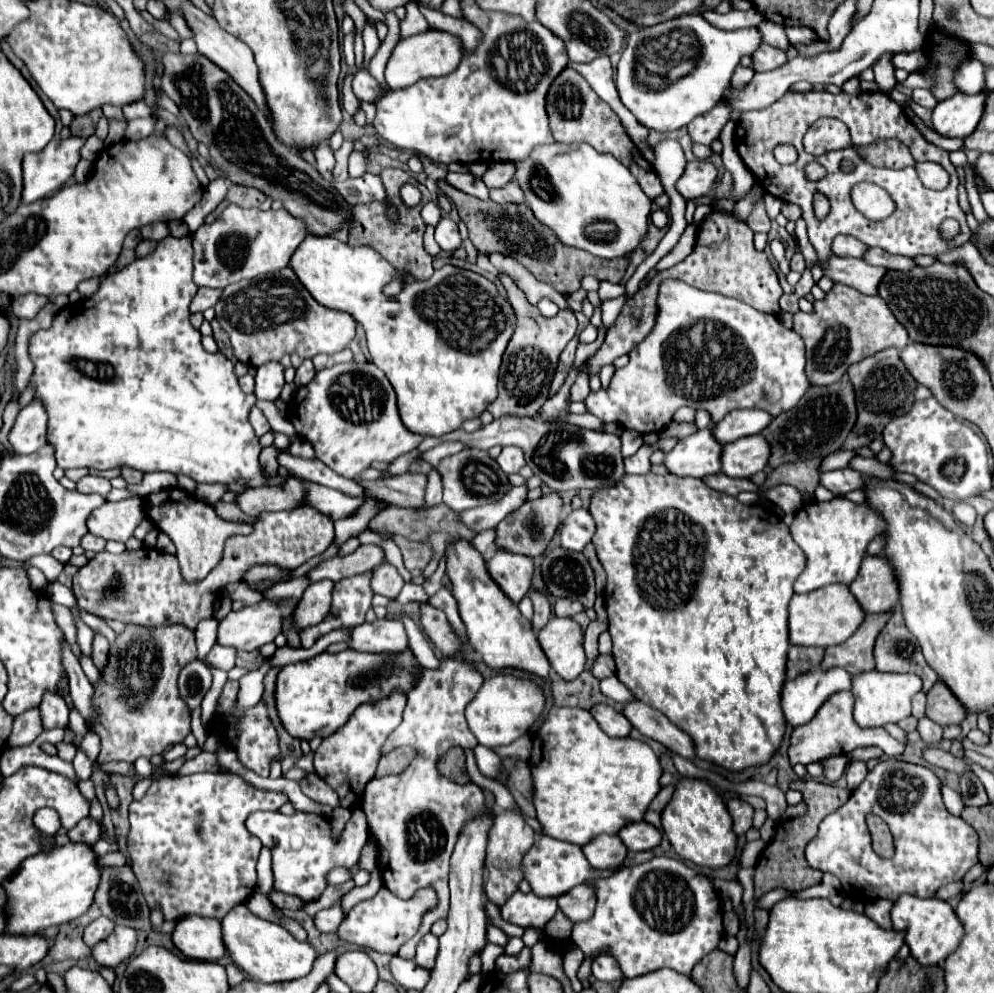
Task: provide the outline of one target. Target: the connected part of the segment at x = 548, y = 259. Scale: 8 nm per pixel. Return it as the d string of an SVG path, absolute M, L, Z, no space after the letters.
M440 181L440 191L458 207L458 213L468 227L470 241L474 243L474 247L478 251L482 251L486 255L498 251L498 253L514 257L528 271L532 271L532 275L538 281L552 285L562 295L570 295L576 289L580 289L580 279L584 275L594 275L594 277L606 279L610 283L620 283L624 277L624 271L628 265L626 257L622 257L622 259L600 259L600 257L590 255L588 251L564 245L556 237L556 233L550 227L542 225L534 217L530 207L526 207L526 205L508 203L504 207L504 205L494 203L494 201L480 201L478 197L466 195L466 193L450 187L446 181Z

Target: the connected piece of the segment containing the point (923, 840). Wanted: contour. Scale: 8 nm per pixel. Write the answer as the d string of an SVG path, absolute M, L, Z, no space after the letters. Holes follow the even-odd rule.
M900 759L880 761L866 775L860 787L852 791L852 797L848 799L848 803L844 803L838 811L824 817L824 821L820 823L818 835L806 847L808 865L812 869L820 869L824 873L836 875L842 883L842 889L850 891L846 895L862 903L868 903L874 899L896 901L904 893L916 895L916 897L934 897L934 893L940 887L962 879L966 871L978 863L978 835L962 817L954 817L946 811L942 803L940 787L942 787L942 781L928 767L912 765ZM866 813L876 813L890 825L890 831L894 835L894 845L896 845L896 853L892 859L882 859L874 853L870 831L864 819Z

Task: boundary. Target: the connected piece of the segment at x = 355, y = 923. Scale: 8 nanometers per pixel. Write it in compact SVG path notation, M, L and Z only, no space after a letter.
M384 889L384 891L378 891L372 899L366 899L350 909L348 917L342 921L338 929L338 937L358 947L396 955L400 945L406 943L418 931L424 911L428 911L434 905L436 905L436 893L432 889L422 889L414 899L408 899L408 901L402 901Z

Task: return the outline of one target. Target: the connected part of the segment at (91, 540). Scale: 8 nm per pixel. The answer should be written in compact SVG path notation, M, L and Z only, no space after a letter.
M86 533L86 535L82 537L80 547L82 547L86 553L98 553L98 551L104 551L104 547L106 547L106 539L96 537L96 535L92 535L92 533Z

